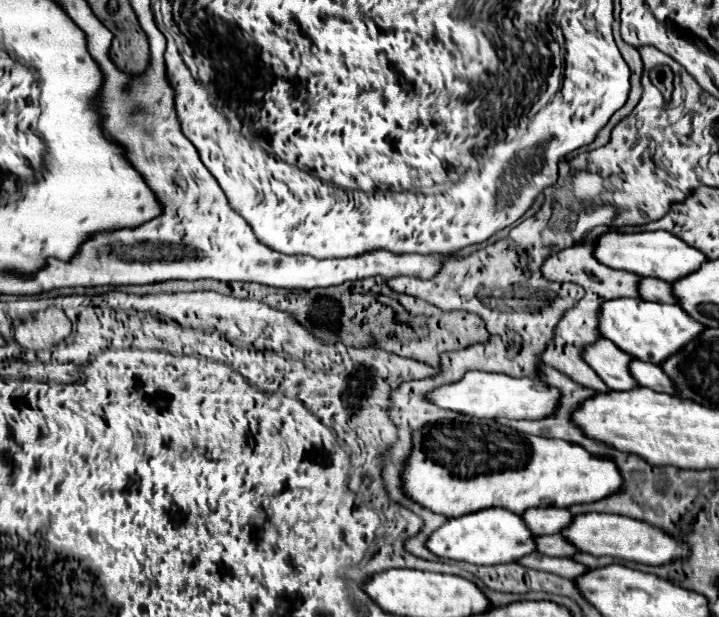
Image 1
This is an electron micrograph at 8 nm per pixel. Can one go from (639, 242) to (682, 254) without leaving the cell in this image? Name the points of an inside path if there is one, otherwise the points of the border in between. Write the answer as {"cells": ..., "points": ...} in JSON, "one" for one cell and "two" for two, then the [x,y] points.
{"cells":"one","points":[[658,245],[673,256]]}

